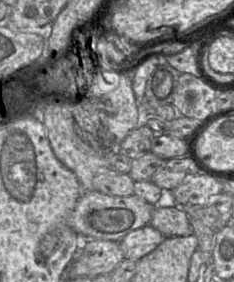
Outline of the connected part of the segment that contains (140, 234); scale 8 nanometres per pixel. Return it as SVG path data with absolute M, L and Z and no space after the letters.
M150 224L124 236L118 243L124 259L138 261L153 251L166 237Z

